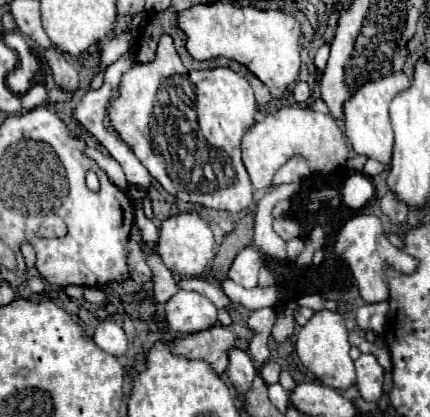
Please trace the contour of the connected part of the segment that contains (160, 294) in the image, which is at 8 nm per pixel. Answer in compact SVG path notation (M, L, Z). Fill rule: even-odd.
M151 249L145 258L146 263L153 271L153 299L157 303L165 303L169 297L173 297L179 287L177 287L177 279L173 277L173 273L163 265L159 255L155 253L155 249Z

